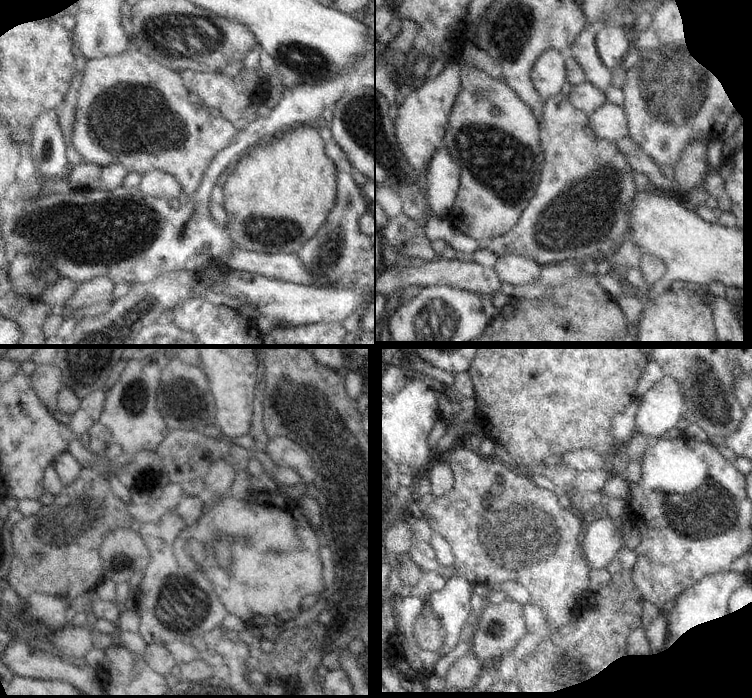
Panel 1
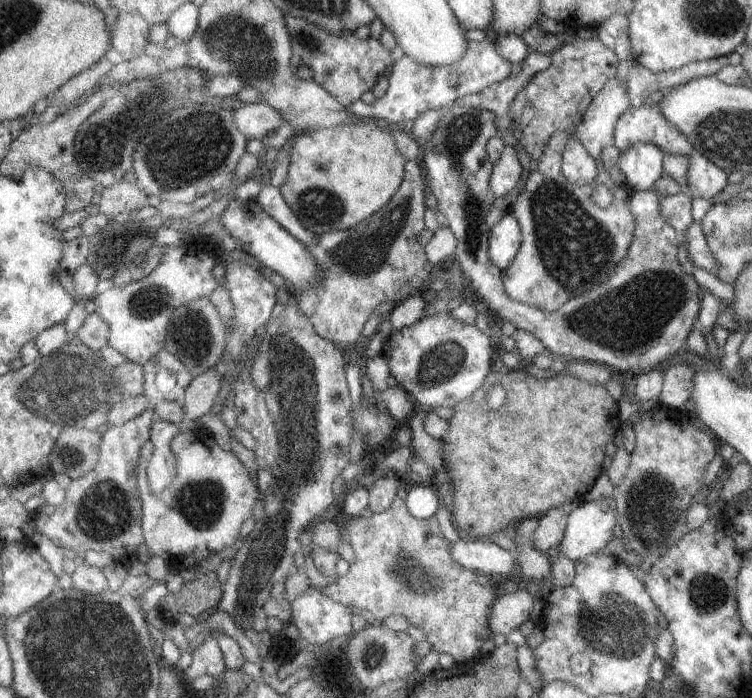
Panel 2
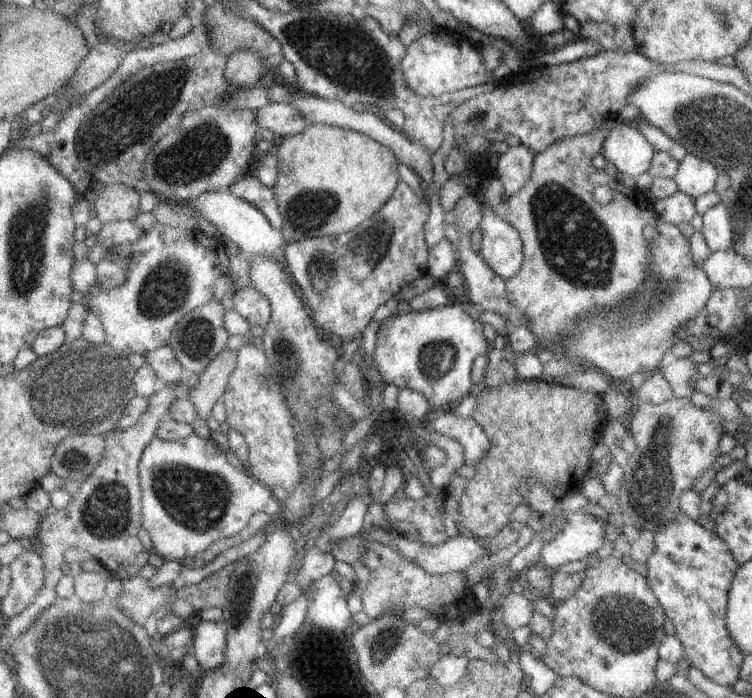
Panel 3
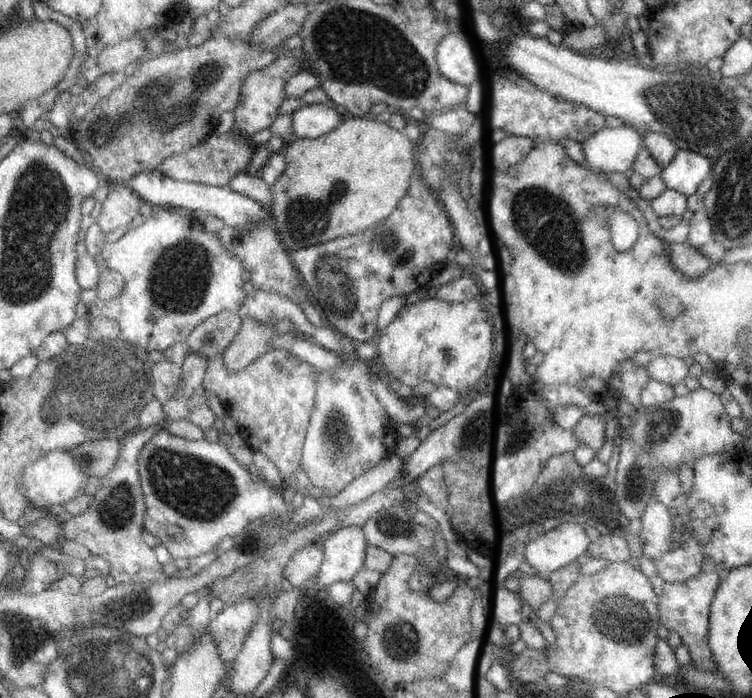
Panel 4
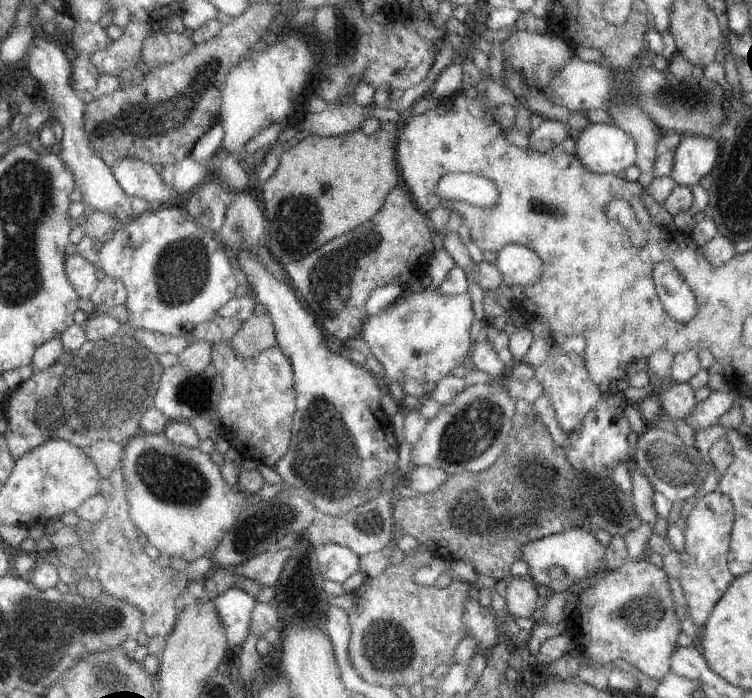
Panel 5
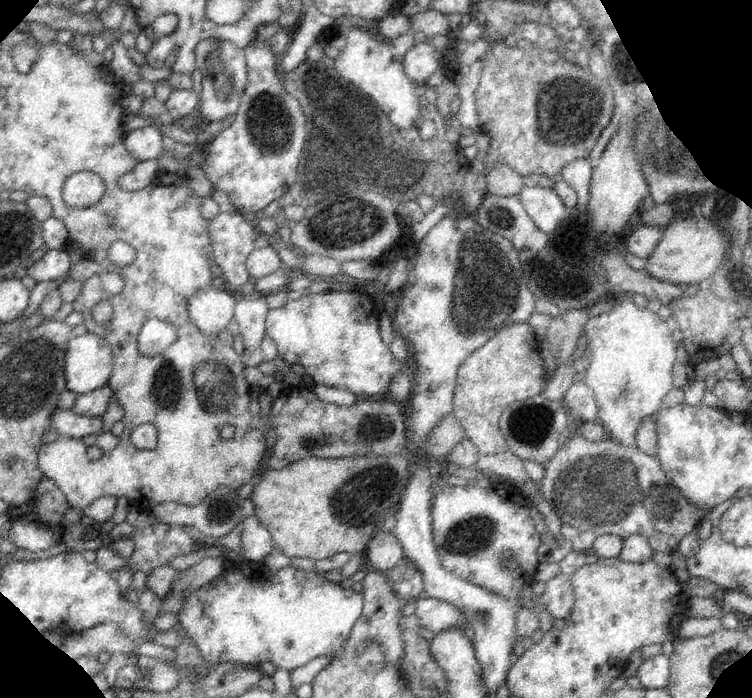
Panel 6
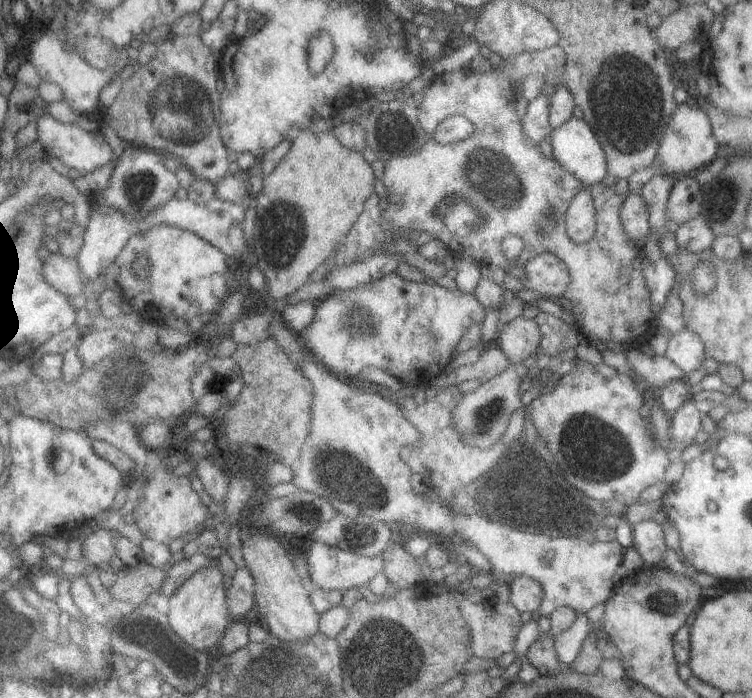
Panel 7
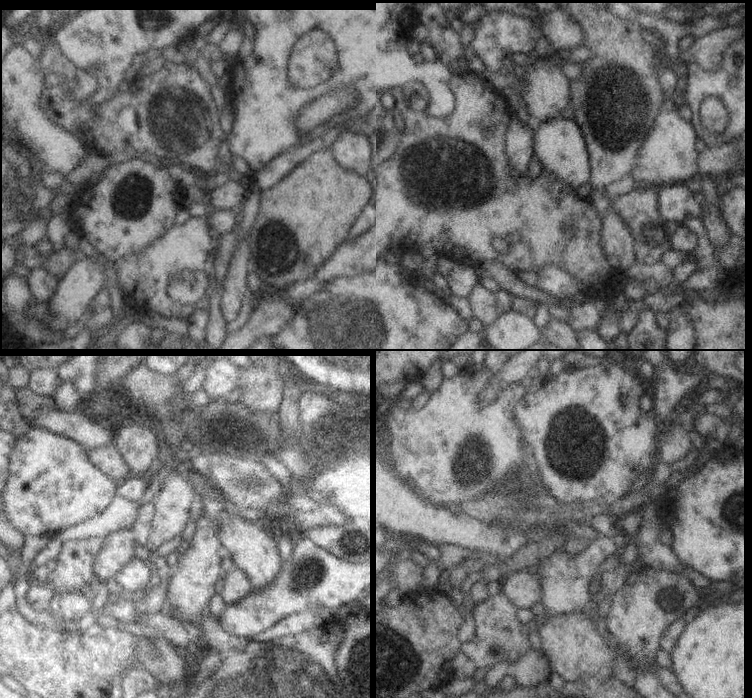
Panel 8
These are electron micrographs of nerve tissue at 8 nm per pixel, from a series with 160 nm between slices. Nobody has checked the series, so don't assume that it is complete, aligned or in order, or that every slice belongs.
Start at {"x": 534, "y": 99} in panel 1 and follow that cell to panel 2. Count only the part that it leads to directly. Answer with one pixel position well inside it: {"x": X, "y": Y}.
{"x": 638, "y": 124}

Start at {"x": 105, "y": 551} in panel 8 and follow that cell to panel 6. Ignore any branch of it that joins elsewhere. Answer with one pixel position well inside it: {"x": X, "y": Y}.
{"x": 732, "y": 394}

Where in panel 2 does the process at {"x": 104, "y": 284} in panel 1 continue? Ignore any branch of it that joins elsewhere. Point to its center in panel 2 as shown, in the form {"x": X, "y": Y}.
{"x": 123, "y": 197}

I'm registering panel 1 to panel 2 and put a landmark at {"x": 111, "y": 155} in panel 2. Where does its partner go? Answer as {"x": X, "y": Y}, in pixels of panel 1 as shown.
{"x": 54, "y": 270}

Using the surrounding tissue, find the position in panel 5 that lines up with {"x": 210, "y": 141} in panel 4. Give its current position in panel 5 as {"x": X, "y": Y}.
{"x": 203, "y": 141}

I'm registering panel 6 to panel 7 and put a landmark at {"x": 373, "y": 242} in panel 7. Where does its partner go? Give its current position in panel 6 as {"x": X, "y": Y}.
{"x": 310, "y": 433}

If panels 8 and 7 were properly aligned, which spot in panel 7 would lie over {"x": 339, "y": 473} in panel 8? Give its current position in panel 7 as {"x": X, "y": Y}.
{"x": 346, "y": 467}

